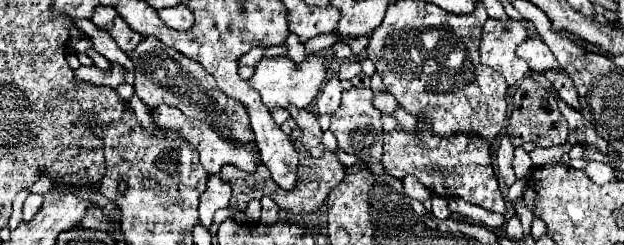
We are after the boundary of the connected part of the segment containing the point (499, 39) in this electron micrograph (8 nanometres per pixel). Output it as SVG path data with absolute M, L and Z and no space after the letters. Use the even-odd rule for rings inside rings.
M489 18L481 30L481 62L501 72L509 86L517 84L527 74L525 60L515 56L517 44L529 36L525 24L525 20L509 20L505 24L501 20Z

